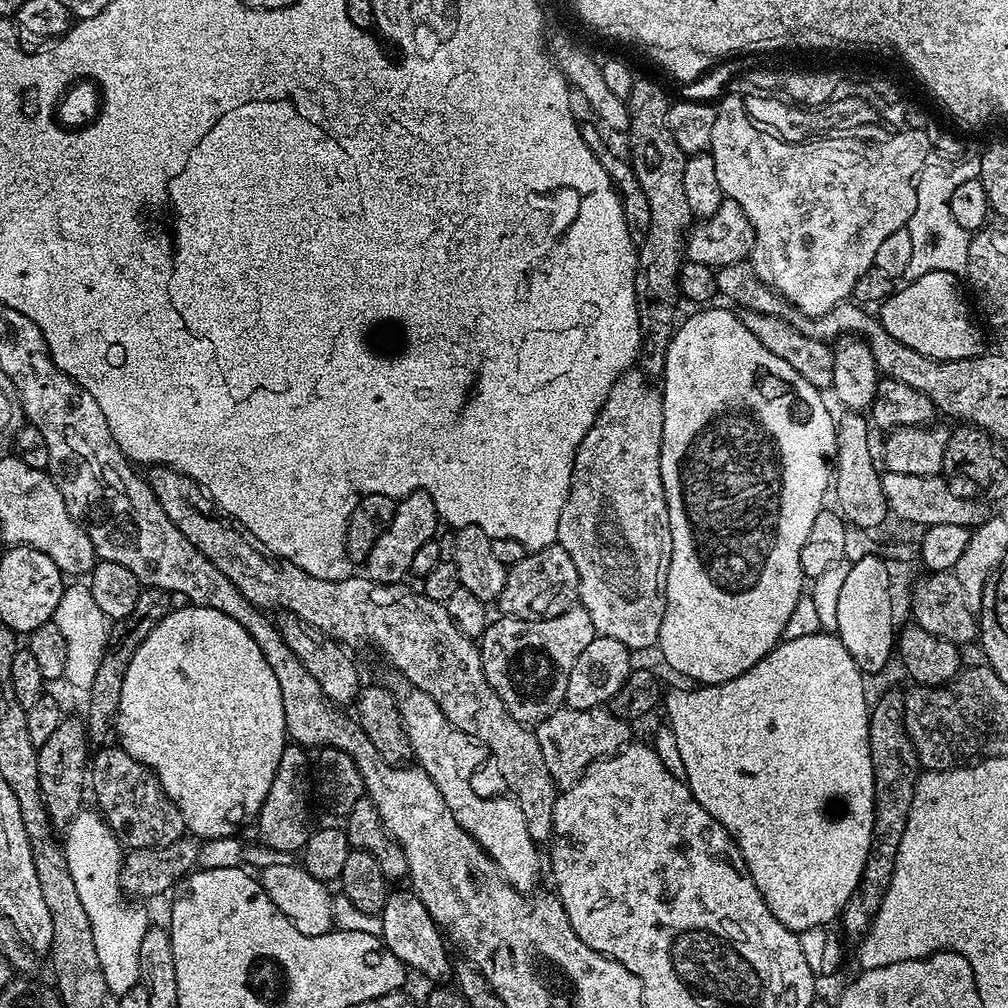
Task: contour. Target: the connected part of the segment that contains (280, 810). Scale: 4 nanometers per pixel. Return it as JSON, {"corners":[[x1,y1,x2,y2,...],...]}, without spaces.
{"corners":[[295,742,285,743,282,758,278,758,278,770,274,774,274,782,270,782,270,794,266,794,266,802,262,802,258,825,260,824,259,843,265,848,272,848,276,852,289,854,299,853,308,840,310,825,308,825,308,792,310,796,310,776,304,773,304,767,309,767,310,756,305,749]]}

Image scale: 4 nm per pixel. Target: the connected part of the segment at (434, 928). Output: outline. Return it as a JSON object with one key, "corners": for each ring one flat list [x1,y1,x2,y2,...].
{"corners":[[411,890,405,892,391,891,387,898,386,906,379,914,380,937,384,945,398,958,406,968,416,970,424,977,441,983,442,978,453,975,454,964,450,962,446,950,447,943,441,934,439,925,430,918,429,911,423,906,416,893]]}

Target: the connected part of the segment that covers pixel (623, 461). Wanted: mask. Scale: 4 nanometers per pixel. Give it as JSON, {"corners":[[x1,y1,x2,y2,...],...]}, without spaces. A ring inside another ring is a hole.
{"corners":[[643,371,621,374,610,390,594,426,576,447,572,485,558,518,559,544,570,554,580,579,579,603,590,614,597,636,618,638,630,650,648,648,660,638,664,617,666,578,670,570,670,518,662,482,662,392,643,376]]}

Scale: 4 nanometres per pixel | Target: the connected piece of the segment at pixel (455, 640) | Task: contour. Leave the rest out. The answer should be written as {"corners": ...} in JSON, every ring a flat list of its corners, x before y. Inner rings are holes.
{"corners":[[152,466,147,469,146,479,154,498,166,510,166,518,186,534,186,538,203,554,222,574,226,576,249,600,253,607,261,610,281,608,284,614,297,616,304,624,314,626,325,636,345,646,353,646,359,640,369,640,402,675,409,681,411,687,425,692,442,710,448,721,458,730,462,730,473,740,480,741,485,749,496,759,496,768,504,779,507,791,514,797,516,804,526,814,526,826,533,840,547,841,552,836,552,815,554,802,558,795,558,785,550,778,546,770,546,758,542,758,542,746,538,746,538,738,531,727,520,724,502,706,498,694,486,682,486,674,482,670,480,649,477,641,470,636,464,636,458,626,450,618,447,607,441,601,432,600,423,591,407,588,407,583,376,584,364,574,353,574,344,580,323,580,306,574,294,562,286,562,281,556,276,556,250,530,240,527,231,519,225,518,216,503,208,497,207,492,195,484,188,476,175,472,172,468]]}

